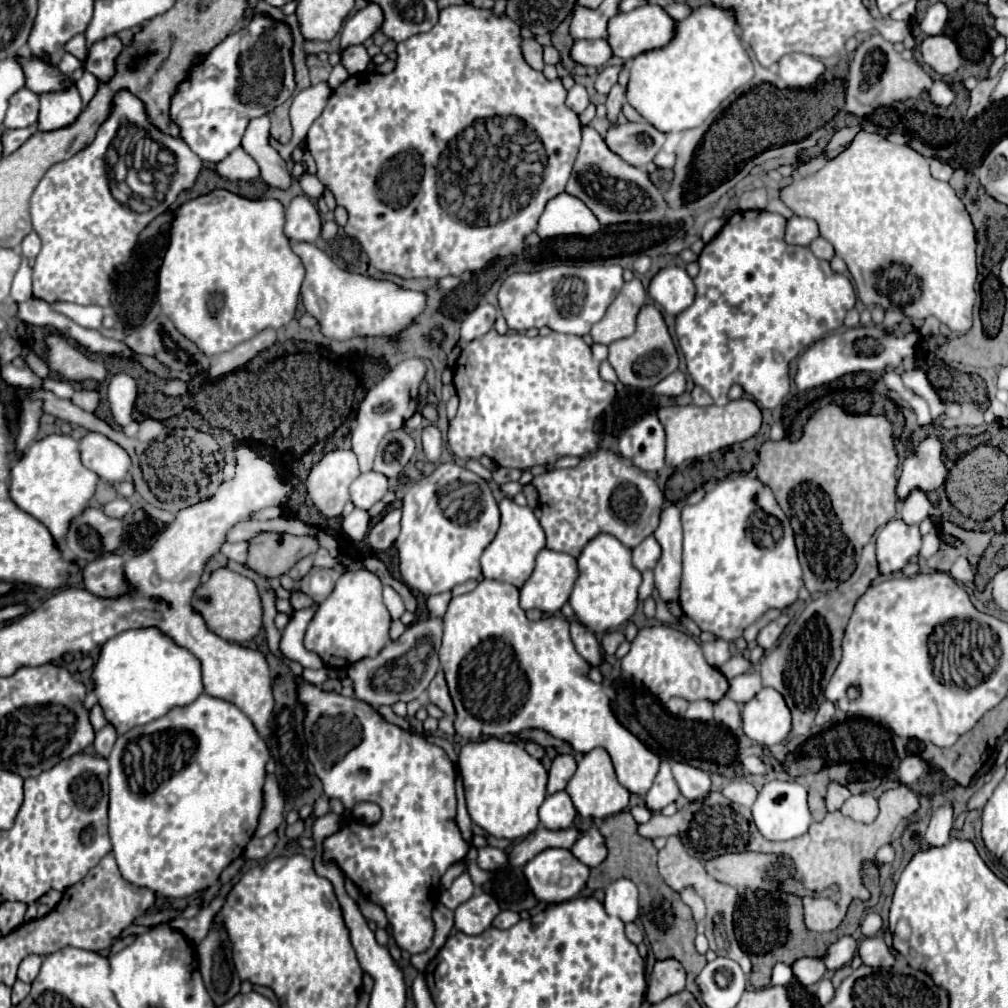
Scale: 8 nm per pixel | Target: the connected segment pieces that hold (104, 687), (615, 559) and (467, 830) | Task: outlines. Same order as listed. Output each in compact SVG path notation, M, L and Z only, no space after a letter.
M149 629L122 631L101 647L99 661L93 669L93 683L105 717L123 735L137 725L145 725L165 715L175 705L187 705L203 693L201 669L196 669L191 653L177 647L167 637L147 639Z
M599 533L583 547L577 557L577 569L579 577L571 591L569 603L579 623L595 633L607 633L623 627L635 613L637 589L641 585L641 573L631 563L631 549L619 543L613 535Z
M457 774L456 777L457 823L463 831L463 835L469 839L471 837L471 819L469 819L469 813L467 813L463 779L460 774Z

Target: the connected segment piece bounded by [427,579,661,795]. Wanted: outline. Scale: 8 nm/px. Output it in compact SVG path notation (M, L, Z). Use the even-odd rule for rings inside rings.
M483 579L473 591L451 599L443 625L439 659L445 675L443 671L435 675L427 697L447 717L455 717L457 711L455 729L461 737L477 741L541 727L571 743L579 753L603 747L613 759L619 783L629 793L645 795L651 789L661 759L615 719L603 687L587 679L589 663L575 651L567 619L529 621L519 607L519 589L515 585ZM479 647L481 665L477 669L465 667L463 663Z

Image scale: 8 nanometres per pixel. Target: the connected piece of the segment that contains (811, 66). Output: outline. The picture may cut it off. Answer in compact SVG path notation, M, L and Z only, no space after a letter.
M803 53L783 55L783 59L779 61L777 67L779 67L781 81L791 89L813 85L817 81L817 77L825 71L825 67L819 59L803 55Z

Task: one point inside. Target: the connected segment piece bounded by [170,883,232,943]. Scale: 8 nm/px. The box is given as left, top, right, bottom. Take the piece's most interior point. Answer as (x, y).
(196, 929)

